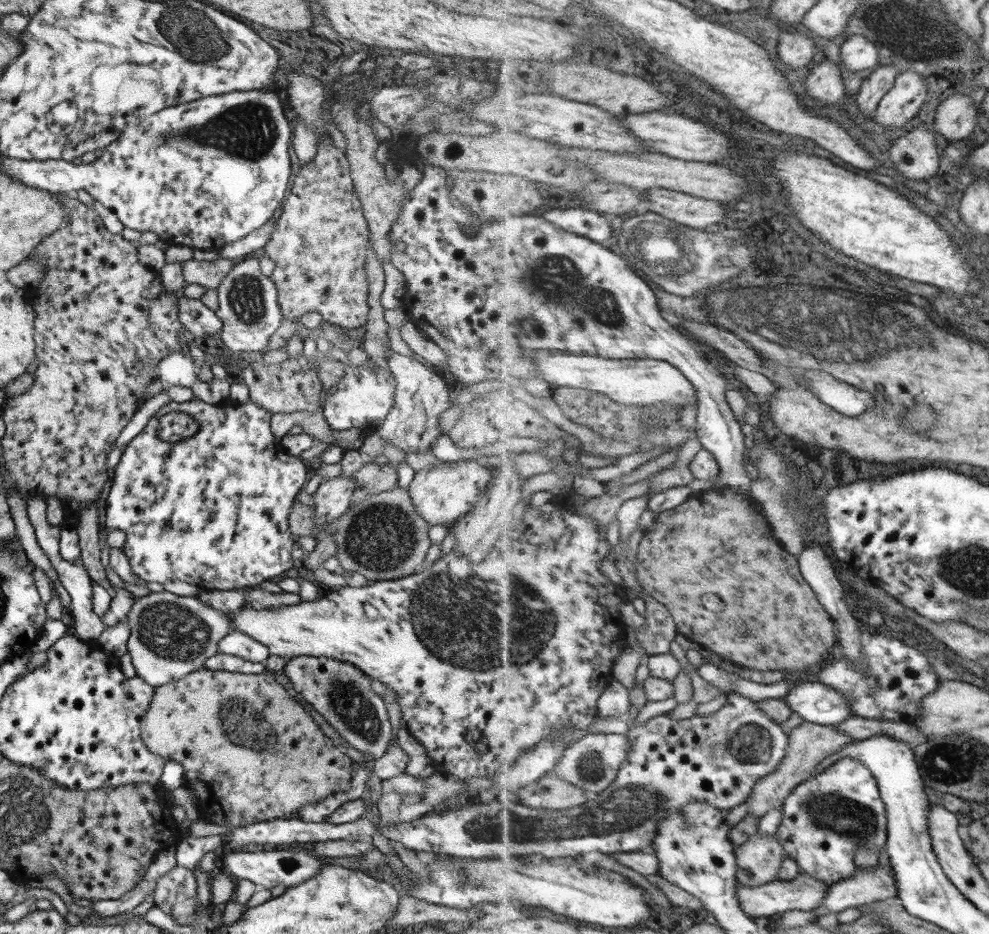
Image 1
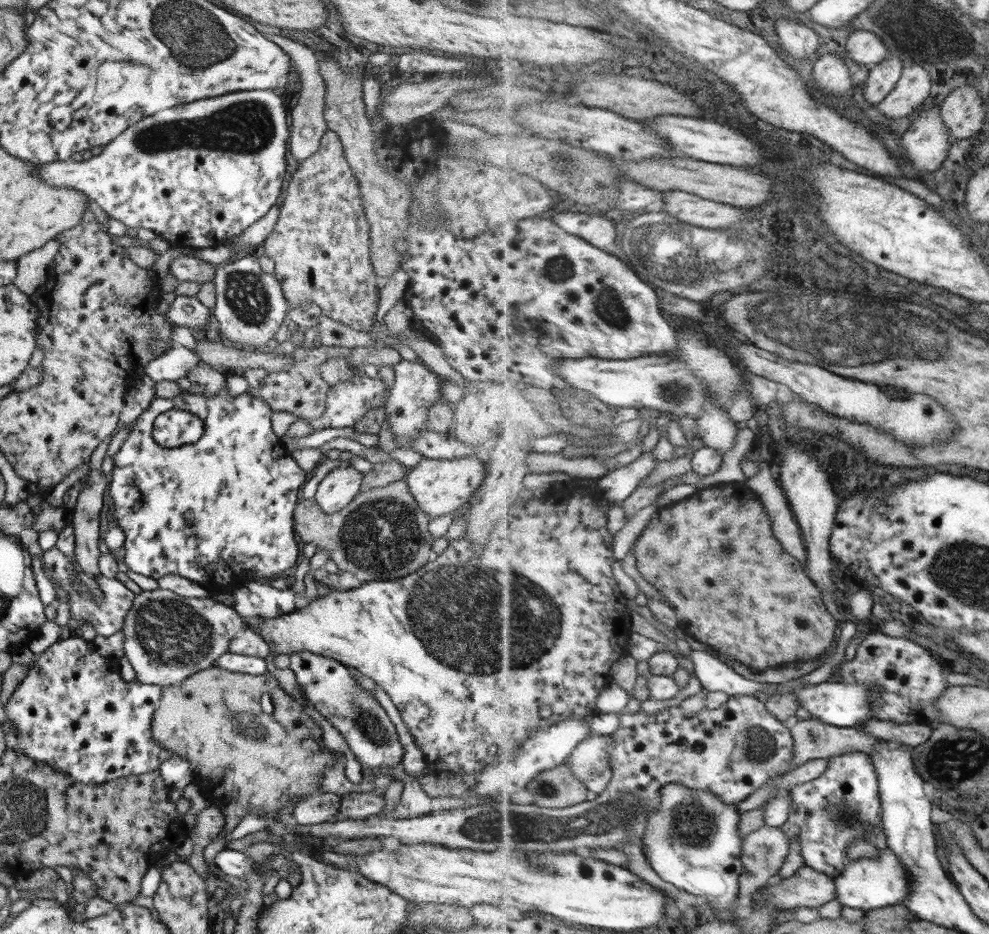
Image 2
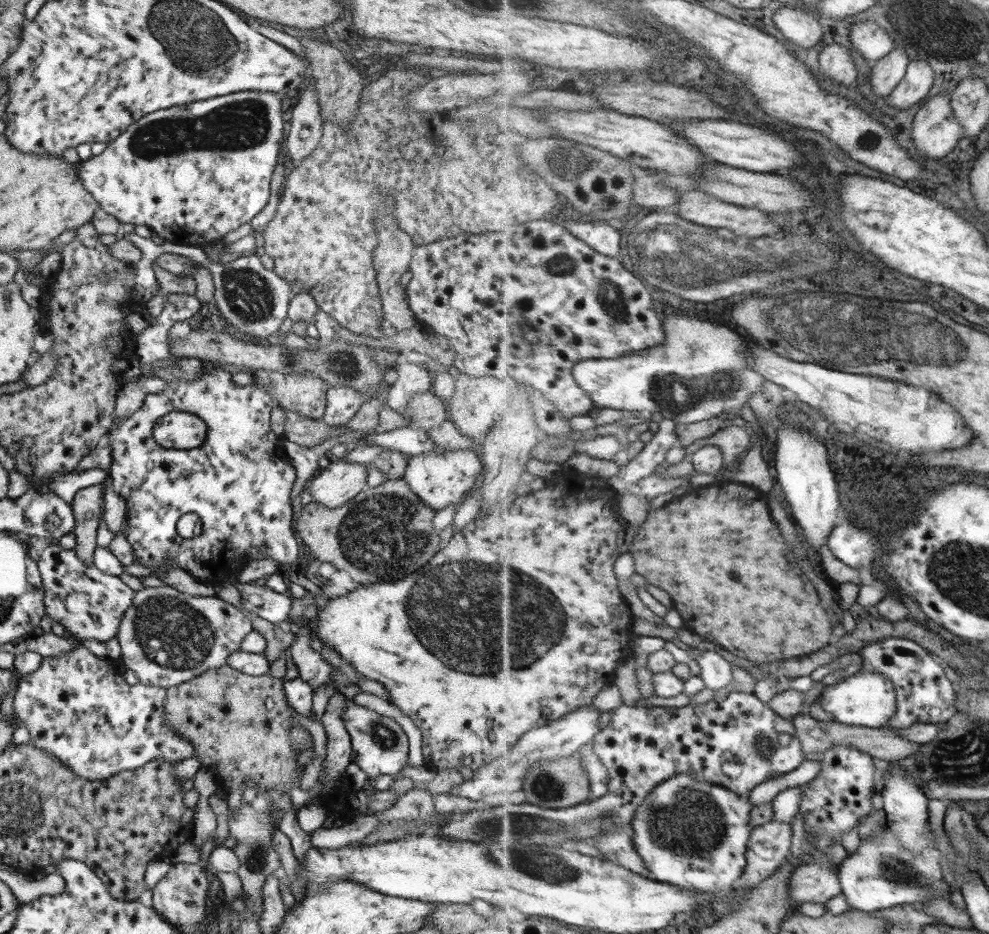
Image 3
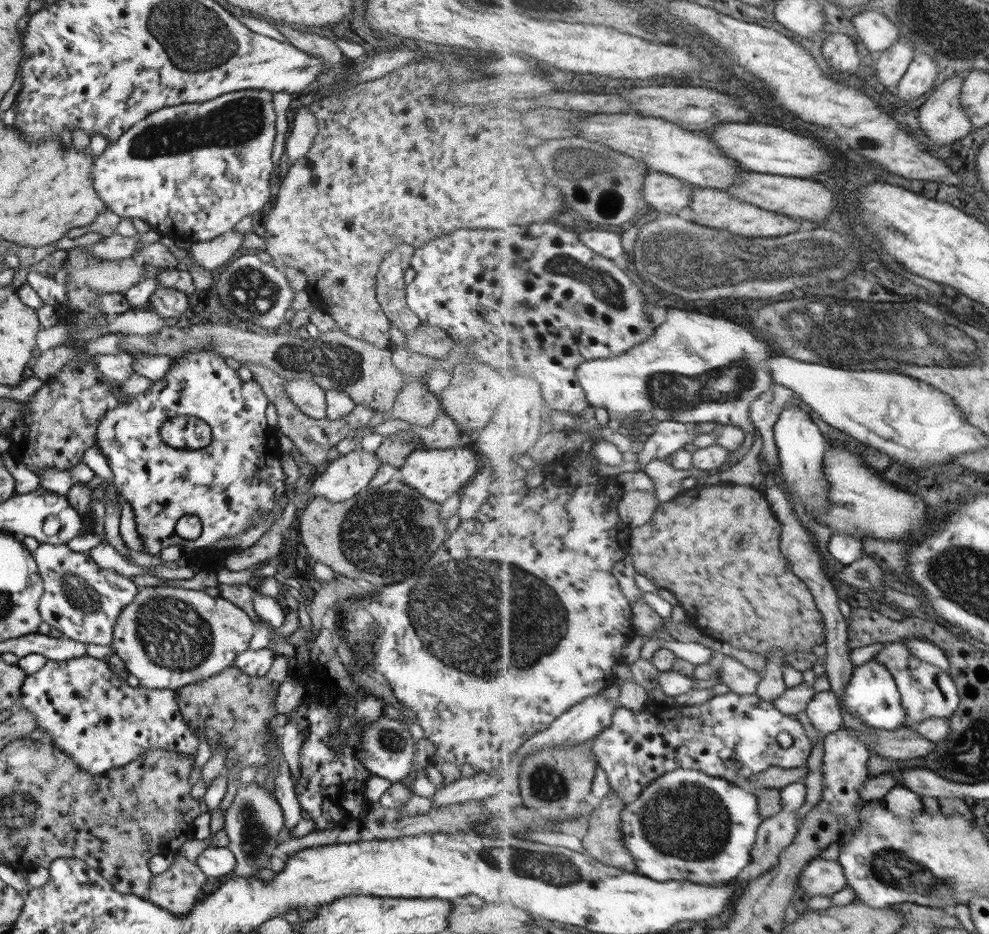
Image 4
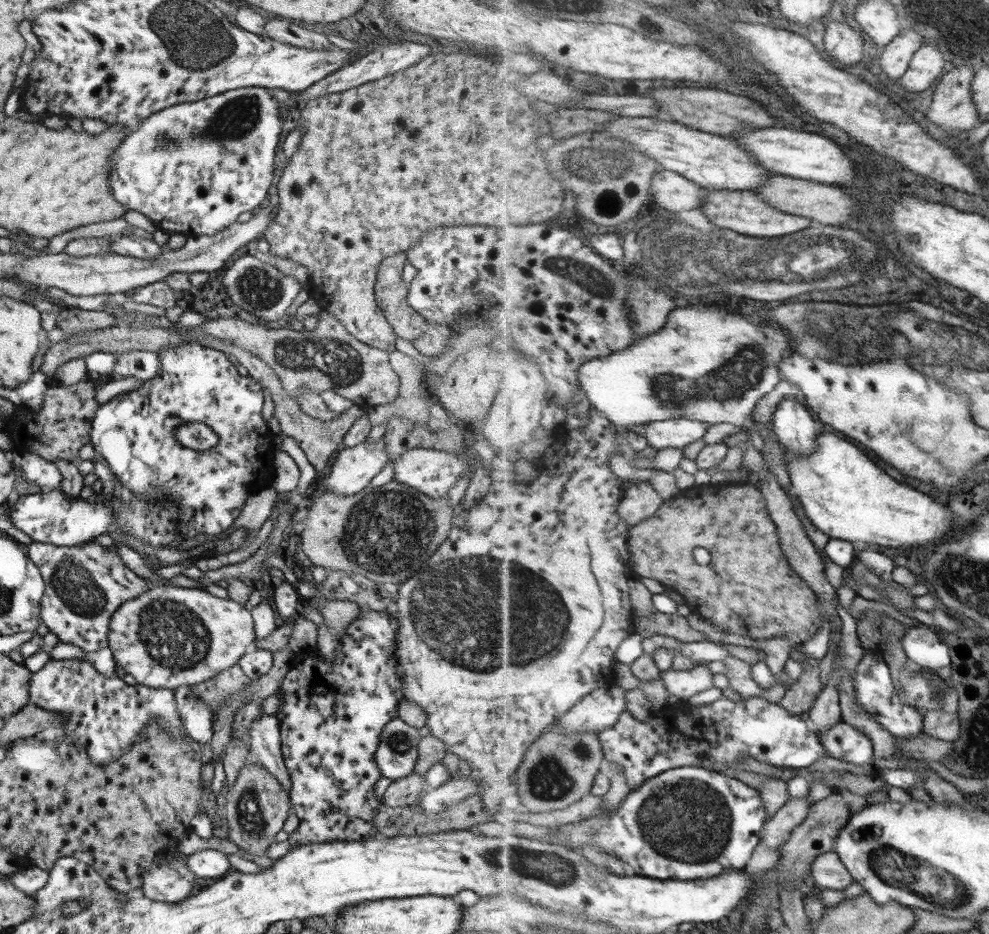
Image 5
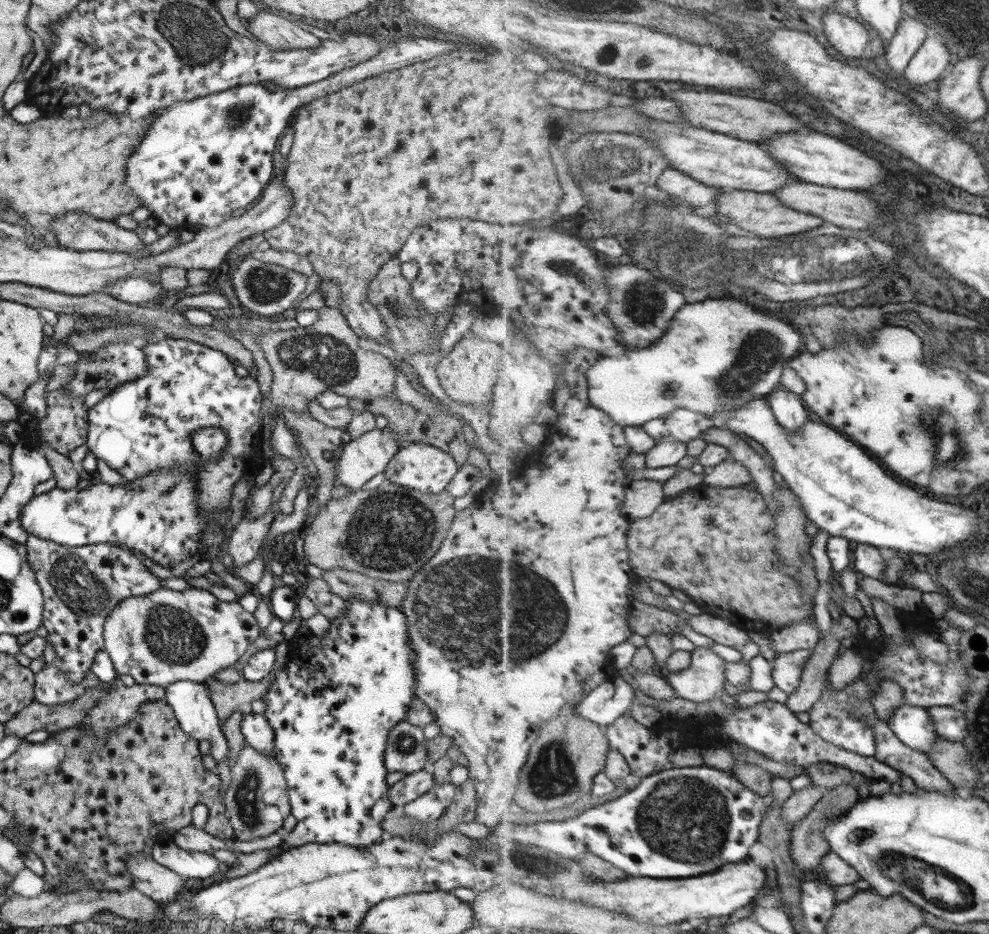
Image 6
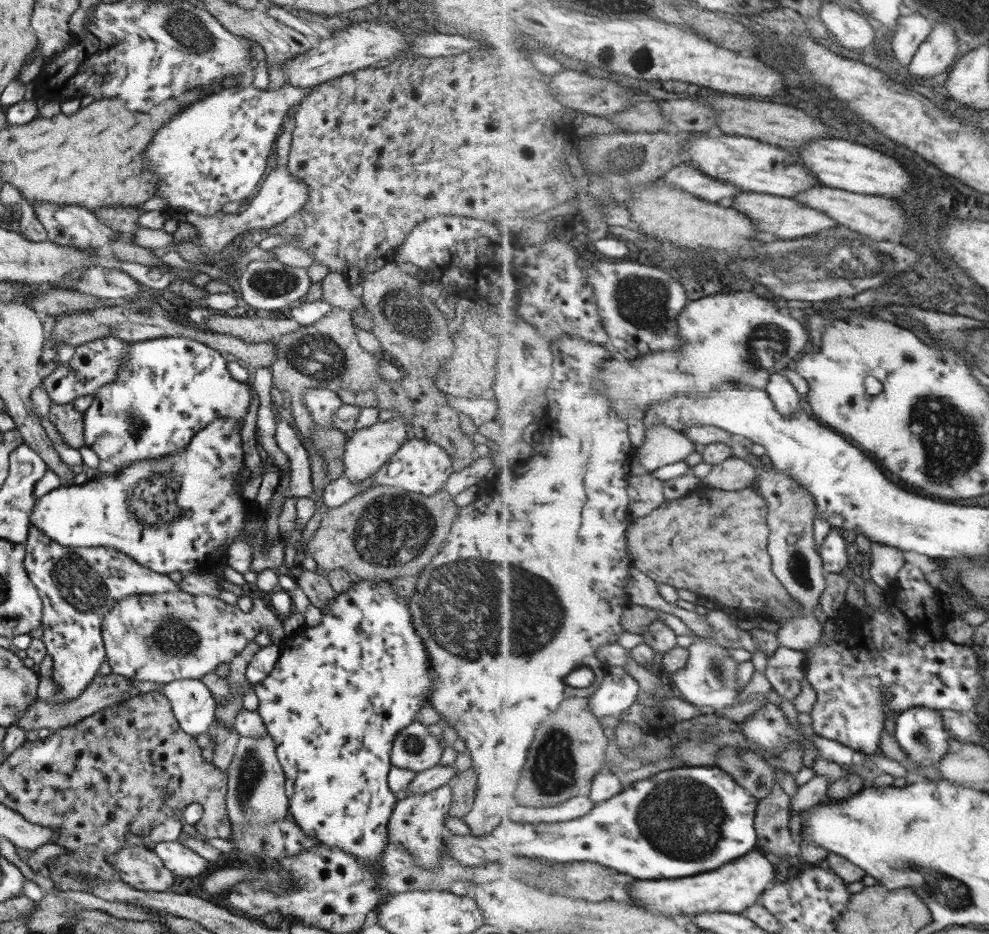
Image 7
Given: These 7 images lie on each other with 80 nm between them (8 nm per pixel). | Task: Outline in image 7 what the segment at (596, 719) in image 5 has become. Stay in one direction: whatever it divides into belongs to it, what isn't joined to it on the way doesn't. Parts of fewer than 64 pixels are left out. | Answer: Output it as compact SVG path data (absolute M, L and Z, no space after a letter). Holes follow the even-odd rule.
M610 666L601 688L590 697L590 709L597 718L619 718L637 700L639 681L623 667Z

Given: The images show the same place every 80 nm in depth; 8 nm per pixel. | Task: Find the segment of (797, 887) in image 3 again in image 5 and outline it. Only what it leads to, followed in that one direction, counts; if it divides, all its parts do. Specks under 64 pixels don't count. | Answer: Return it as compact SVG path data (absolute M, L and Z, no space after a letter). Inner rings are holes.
M834 850L817 857L812 866L812 874L809 875L814 882L813 886L818 890L843 890L856 882L852 872Z

